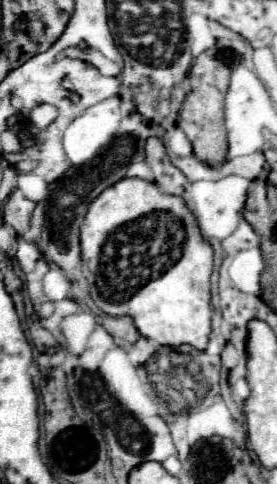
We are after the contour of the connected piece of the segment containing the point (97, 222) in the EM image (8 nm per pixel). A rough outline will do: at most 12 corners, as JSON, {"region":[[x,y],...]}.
{"region":[[122,178],[80,230],[96,306],[206,350],[212,246]]}

